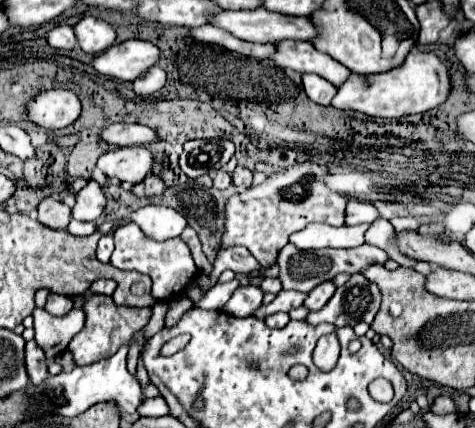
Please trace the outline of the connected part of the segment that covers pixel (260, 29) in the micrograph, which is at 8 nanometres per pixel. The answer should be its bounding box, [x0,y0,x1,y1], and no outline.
[212,8,316,42]

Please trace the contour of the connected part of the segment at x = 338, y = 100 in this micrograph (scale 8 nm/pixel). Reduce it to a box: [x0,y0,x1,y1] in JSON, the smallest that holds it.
[332,52,450,118]

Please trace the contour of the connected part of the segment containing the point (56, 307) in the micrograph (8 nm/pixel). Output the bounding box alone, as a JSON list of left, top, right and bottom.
[44,294,74,314]

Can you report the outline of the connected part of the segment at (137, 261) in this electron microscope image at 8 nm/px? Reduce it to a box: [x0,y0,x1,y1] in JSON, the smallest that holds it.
[110,222,198,302]

